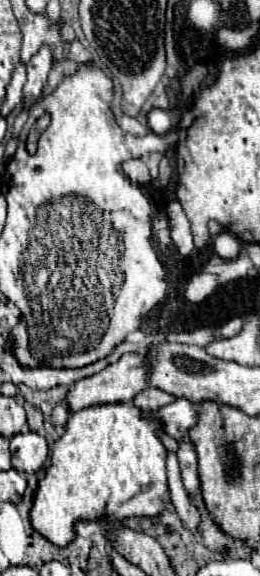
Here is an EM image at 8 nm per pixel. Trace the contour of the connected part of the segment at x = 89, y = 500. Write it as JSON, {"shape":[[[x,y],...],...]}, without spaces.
{"shape":[[[116,403],[116,405],[96,405],[96,407],[86,407],[82,411],[76,411],[68,417],[66,423],[66,433],[52,445],[52,457],[50,457],[50,467],[46,469],[46,475],[42,481],[38,481],[38,489],[36,495],[32,499],[32,509],[30,509],[30,523],[34,527],[36,533],[40,533],[44,539],[48,539],[50,543],[54,543],[56,547],[66,547],[68,543],[74,541],[76,537],[76,523],[84,521],[100,521],[100,517],[108,517],[108,521],[112,523],[120,523],[128,517],[158,517],[164,511],[164,499],[168,493],[168,477],[166,477],[166,449],[160,443],[160,439],[156,437],[156,431],[160,429],[160,423],[156,419],[146,419],[142,417],[142,411],[138,407],[134,407],[132,403]]]}

